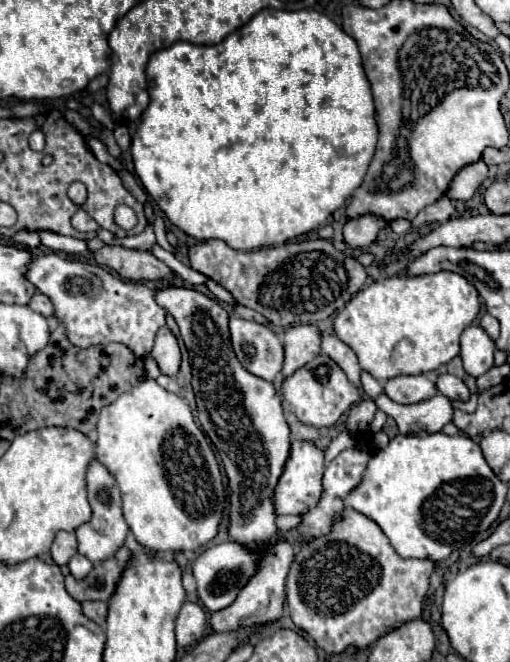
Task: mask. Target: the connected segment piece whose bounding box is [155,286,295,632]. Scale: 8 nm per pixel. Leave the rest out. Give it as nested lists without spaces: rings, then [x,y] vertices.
[[[167,286],[157,290],[155,300],[161,308],[165,308],[169,314],[173,314],[175,322],[179,324],[183,342],[189,350],[191,366],[193,366],[193,390],[197,398],[197,412],[199,420],[203,424],[203,430],[211,438],[213,446],[217,448],[223,468],[229,478],[229,540],[243,544],[245,548],[253,550],[257,554],[257,570],[255,576],[241,588],[235,602],[219,612],[211,614],[211,628],[215,632],[235,632],[239,628],[249,626],[263,626],[269,622],[277,622],[283,616],[283,602],[285,602],[285,578],[289,572],[289,566],[293,562],[293,544],[285,540],[283,532],[277,528],[275,520],[275,484],[279,482],[279,476],[283,474],[283,468],[287,464],[287,456],[291,454],[291,438],[289,438],[289,424],[285,420],[285,412],[281,408],[281,398],[271,382],[259,380],[259,376],[251,376],[247,372],[233,348],[231,348],[231,336],[229,336],[229,314],[221,304],[211,300],[207,294],[187,288],[187,286]]]

